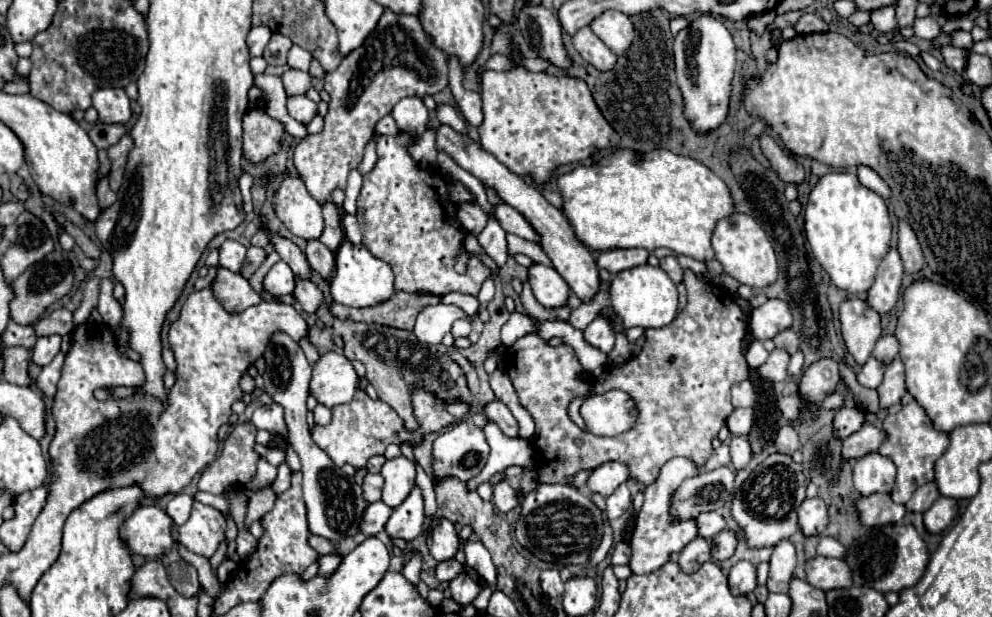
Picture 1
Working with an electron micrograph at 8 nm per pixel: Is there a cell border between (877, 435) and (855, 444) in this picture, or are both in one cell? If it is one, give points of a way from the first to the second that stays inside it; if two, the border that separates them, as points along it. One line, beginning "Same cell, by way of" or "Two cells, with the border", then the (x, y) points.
Same cell, by way of (864, 439)

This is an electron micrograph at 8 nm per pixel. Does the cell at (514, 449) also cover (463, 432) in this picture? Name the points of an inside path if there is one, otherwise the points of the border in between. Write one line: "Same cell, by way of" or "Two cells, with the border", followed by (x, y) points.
Two cells, with the border (466, 483), (483, 470), (489, 457), (490, 448), (483, 430)

